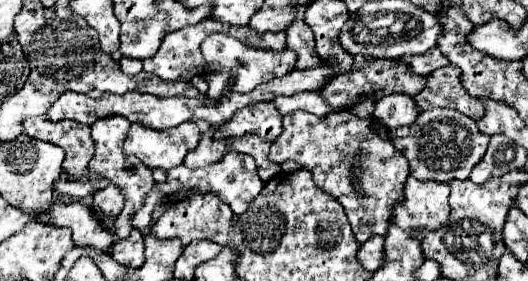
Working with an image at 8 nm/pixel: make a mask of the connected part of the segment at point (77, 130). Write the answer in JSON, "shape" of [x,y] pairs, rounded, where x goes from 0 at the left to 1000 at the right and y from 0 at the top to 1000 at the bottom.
{"shape":[[[53,413],[45,427],[45,477],[53,477],[57,491],[72,491],[83,505],[98,505],[106,520],[114,520],[125,541],[125,569],[117,584],[117,605],[125,619],[136,626],[167,626],[167,577],[178,555],[178,498],[170,484],[170,448],[152,448],[148,434],[133,434],[133,427],[114,427],[114,434],[98,434],[91,413]]]}

